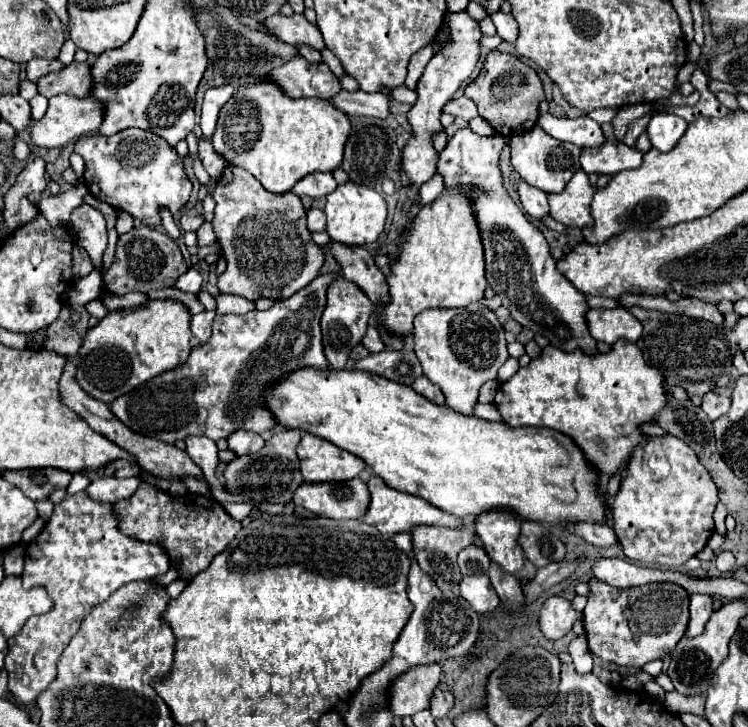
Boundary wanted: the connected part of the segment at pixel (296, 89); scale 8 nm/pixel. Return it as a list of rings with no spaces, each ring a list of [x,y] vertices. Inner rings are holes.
[[[296,56],[284,66],[274,68],[262,80],[272,80],[286,96],[292,98],[320,98],[320,92],[312,86],[312,78],[324,68],[324,64],[310,64],[302,56]]]

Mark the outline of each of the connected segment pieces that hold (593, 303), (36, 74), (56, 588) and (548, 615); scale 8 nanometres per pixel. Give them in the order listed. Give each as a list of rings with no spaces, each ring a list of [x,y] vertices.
[[[585,295],[585,298],[591,308],[614,309],[621,306],[618,300],[608,297]]]
[[[32,60],[28,62],[28,78],[32,82],[38,82],[42,76],[50,74],[50,72],[60,72],[60,68],[64,68],[64,64],[60,64],[60,60]]]
[[[86,490],[68,494],[54,506],[54,514],[42,532],[26,546],[24,588],[44,588],[52,600],[52,610],[28,618],[20,634],[8,640],[8,690],[22,704],[34,704],[36,696],[56,678],[56,664],[80,630],[84,616],[120,586],[162,576],[168,568],[170,556],[160,544],[144,544],[120,532],[114,504],[92,500]]]
[[[550,596],[540,610],[540,630],[548,640],[558,640],[572,630],[572,624],[578,618],[580,614],[572,610],[566,598]]]

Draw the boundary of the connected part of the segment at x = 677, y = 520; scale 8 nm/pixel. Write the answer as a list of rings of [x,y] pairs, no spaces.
[[[672,434],[648,438],[644,446],[634,448],[626,478],[614,498],[614,530],[630,560],[680,570],[714,534],[712,512],[716,504],[716,484],[688,444]]]

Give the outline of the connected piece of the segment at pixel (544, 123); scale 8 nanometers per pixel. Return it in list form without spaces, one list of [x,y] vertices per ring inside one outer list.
[[[546,114],[538,118],[538,124],[556,140],[572,142],[576,146],[600,146],[604,142],[600,126],[592,122],[588,116],[570,120],[570,118],[554,118],[552,114]]]

